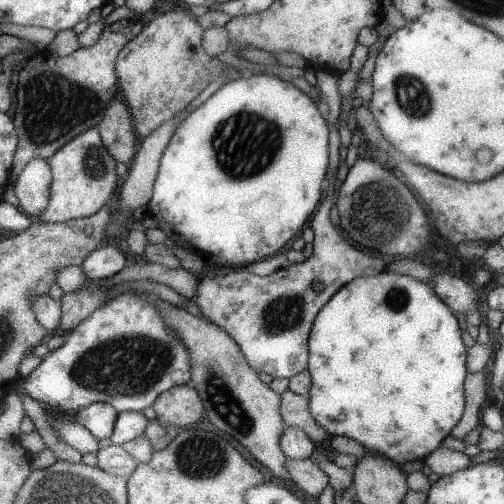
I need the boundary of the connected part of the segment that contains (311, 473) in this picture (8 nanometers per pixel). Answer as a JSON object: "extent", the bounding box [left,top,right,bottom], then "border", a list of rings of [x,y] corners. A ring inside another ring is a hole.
{"extent":[287,458,329,502],"border":[[[287,458],[287,467],[306,499],[315,502],[329,484],[328,475],[312,458],[304,458],[304,460]]]}

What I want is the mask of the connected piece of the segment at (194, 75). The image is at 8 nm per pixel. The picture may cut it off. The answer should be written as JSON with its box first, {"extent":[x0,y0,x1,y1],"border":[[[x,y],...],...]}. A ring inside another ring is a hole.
{"extent":[117,8,227,138],"border":[[[177,8],[176,10],[160,14],[159,17],[148,21],[143,32],[134,38],[123,52],[120,53],[119,65],[117,66],[120,77],[122,96],[126,104],[130,106],[130,112],[134,116],[138,138],[148,137],[158,130],[164,122],[171,120],[175,114],[182,112],[208,84],[225,74],[227,67],[217,57],[212,57],[203,48],[205,30],[192,13]]]}

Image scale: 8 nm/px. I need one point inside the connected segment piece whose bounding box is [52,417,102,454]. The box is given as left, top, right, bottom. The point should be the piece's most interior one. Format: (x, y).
(72, 433)

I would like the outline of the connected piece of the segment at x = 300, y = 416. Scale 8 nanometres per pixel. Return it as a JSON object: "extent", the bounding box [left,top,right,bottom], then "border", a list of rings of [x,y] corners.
{"extent":[282,389,328,442],"border":[[[290,389],[286,390],[282,395],[282,414],[283,420],[288,427],[302,428],[304,432],[311,438],[312,442],[320,442],[328,435],[323,426],[316,423],[308,405],[308,395],[299,395],[292,392]]]}

